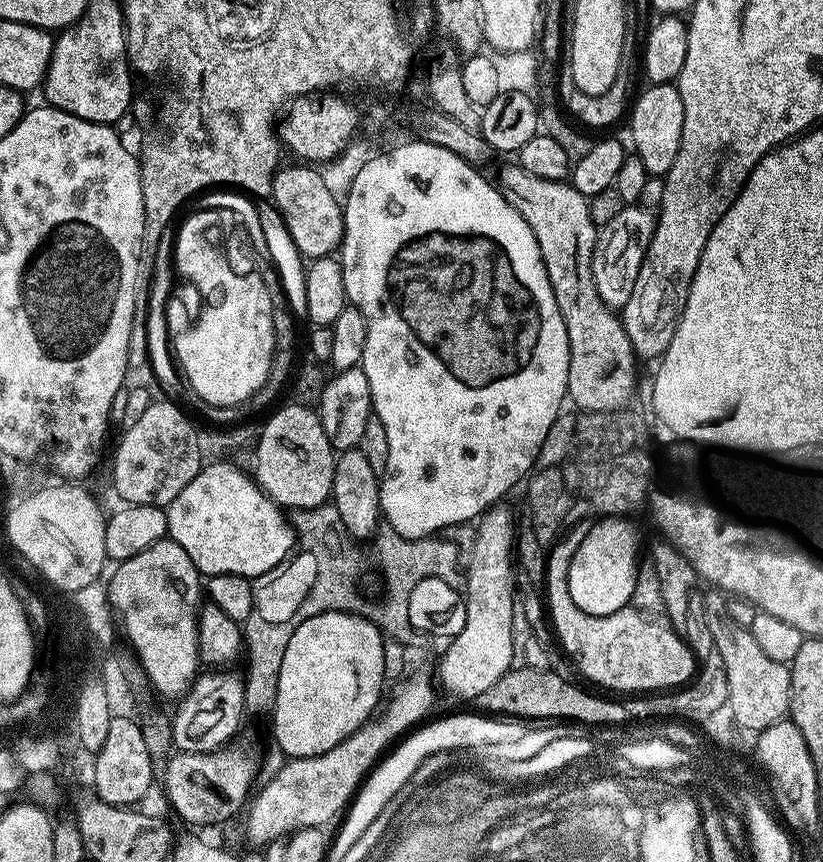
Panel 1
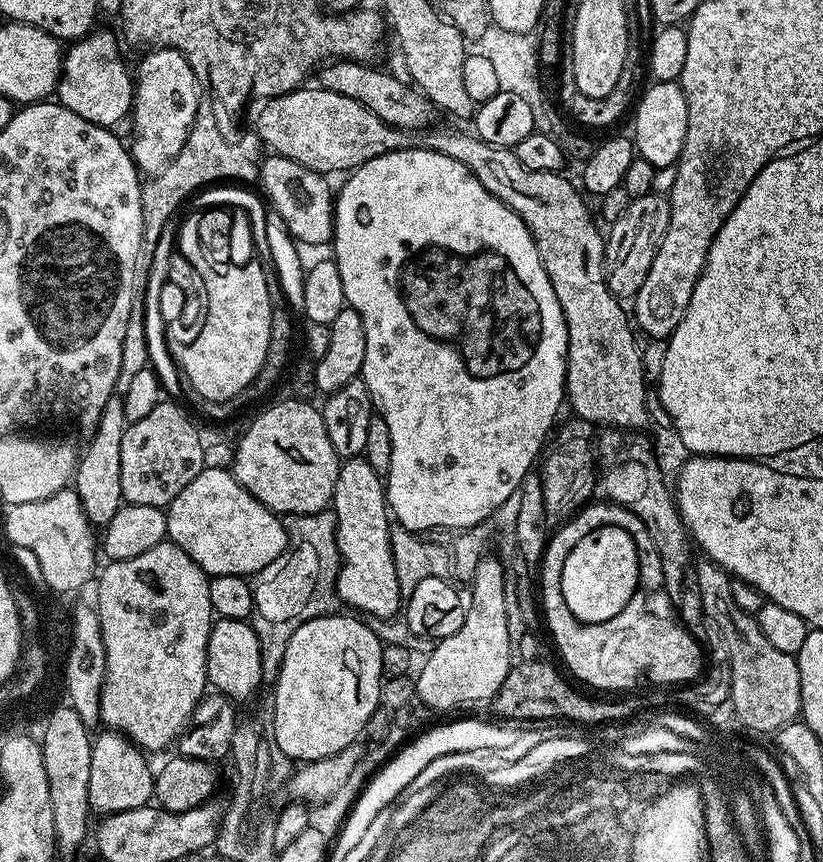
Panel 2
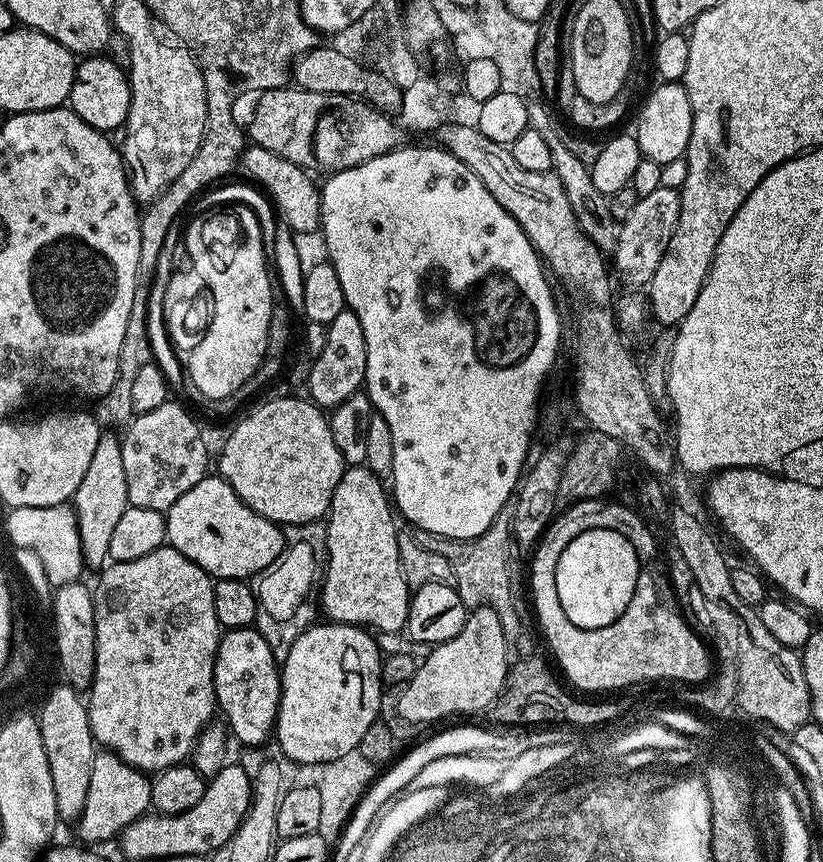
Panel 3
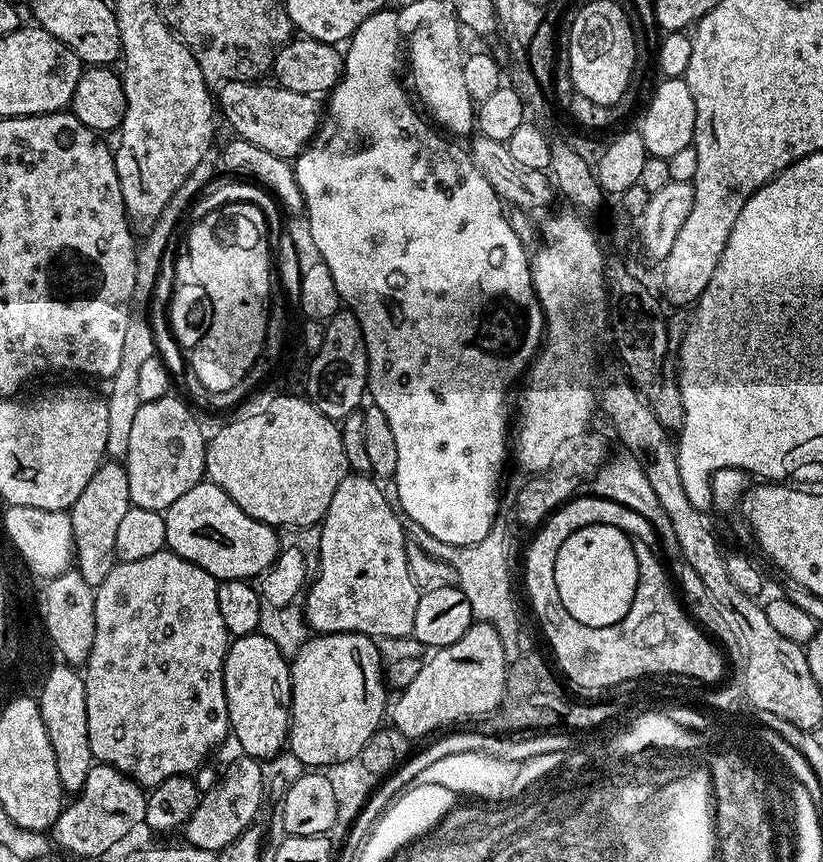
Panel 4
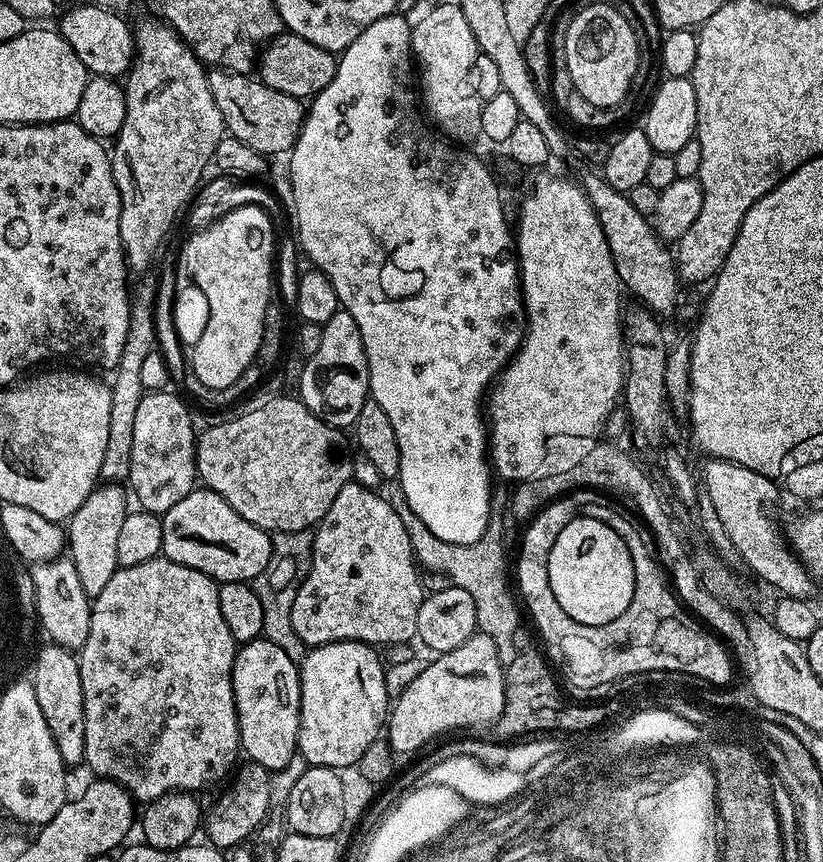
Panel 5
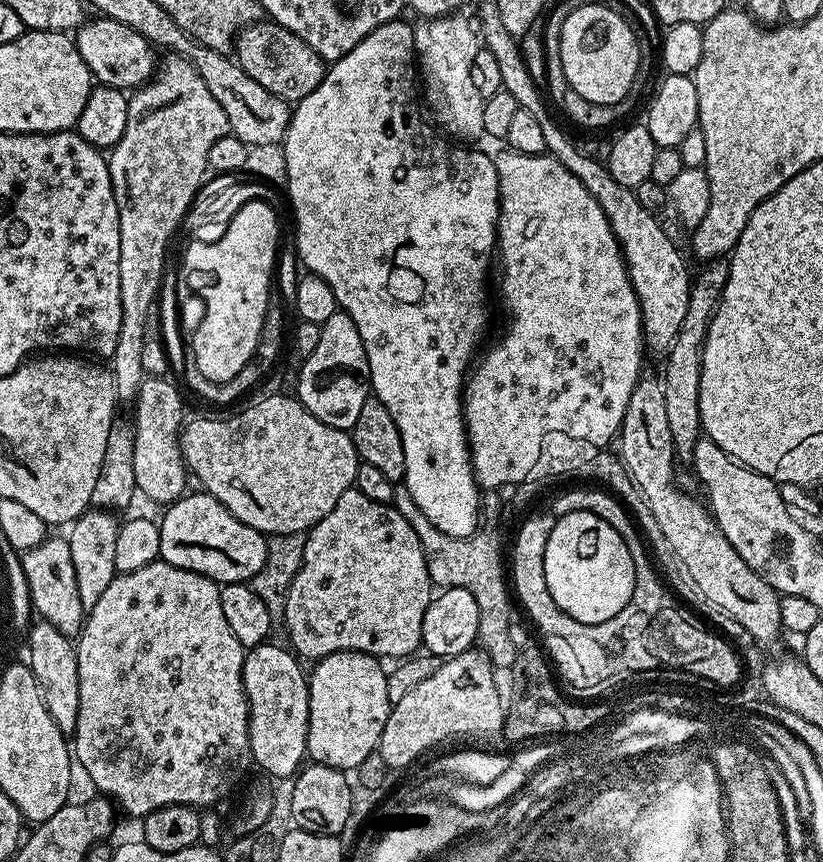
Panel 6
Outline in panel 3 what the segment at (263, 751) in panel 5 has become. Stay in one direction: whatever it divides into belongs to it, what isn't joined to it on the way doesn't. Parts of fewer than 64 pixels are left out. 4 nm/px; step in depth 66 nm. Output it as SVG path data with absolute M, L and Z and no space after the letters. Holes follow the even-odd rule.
M229 628L221 635L214 662L214 686L216 687L216 707L219 715L226 721L231 735L240 744L248 748L256 748L264 744L273 735L276 727L276 715L280 709L280 674L282 668L276 660L271 648L262 638L259 630L250 628Z

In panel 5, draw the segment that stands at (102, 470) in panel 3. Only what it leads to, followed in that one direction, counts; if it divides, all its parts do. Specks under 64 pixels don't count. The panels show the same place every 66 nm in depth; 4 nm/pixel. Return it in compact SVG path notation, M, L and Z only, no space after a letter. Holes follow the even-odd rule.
M105 483L91 492L86 502L82 502L82 506L78 506L78 510L74 510L74 514L66 521L66 552L74 562L74 570L78 570L82 590L86 590L90 598L102 594L106 582L114 578L116 569L120 567L118 534L130 511L128 500L130 504L129 493L119 483Z

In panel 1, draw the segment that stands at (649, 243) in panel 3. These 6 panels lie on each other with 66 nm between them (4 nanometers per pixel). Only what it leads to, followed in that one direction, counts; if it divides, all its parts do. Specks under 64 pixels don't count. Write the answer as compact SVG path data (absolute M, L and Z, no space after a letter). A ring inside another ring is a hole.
M625 206L616 218L598 232L592 269L594 286L609 308L623 310L634 294L634 282L638 282L638 270L642 270L644 253L656 229L657 213L643 206Z

